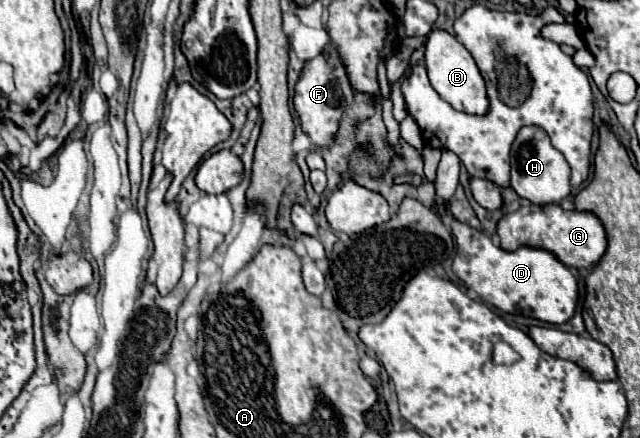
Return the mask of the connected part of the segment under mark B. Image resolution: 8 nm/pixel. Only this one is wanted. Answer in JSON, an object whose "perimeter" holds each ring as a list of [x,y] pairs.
{"perimeter":[[[431,31],[425,45],[425,65],[427,65],[427,73],[433,89],[453,109],[471,113],[471,115],[485,115],[489,111],[489,95],[485,89],[485,79],[481,77],[475,59],[457,41],[457,37],[453,37],[447,31]]]}

